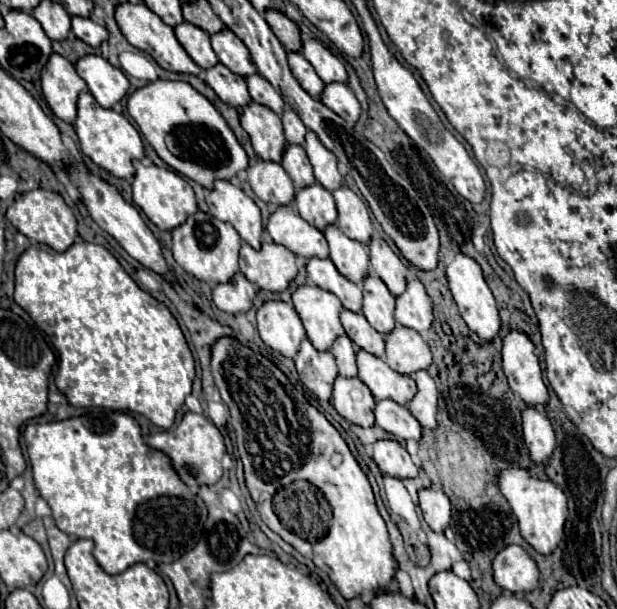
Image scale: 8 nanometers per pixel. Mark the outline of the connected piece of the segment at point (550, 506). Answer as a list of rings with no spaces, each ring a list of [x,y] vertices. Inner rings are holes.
[[[524,468],[500,470],[496,478],[498,478],[500,492],[506,496],[512,512],[518,518],[522,538],[528,544],[532,544],[536,552],[550,554],[562,540],[564,522],[568,518],[568,496],[564,494],[564,490],[556,482],[548,478],[536,478],[530,470]]]

